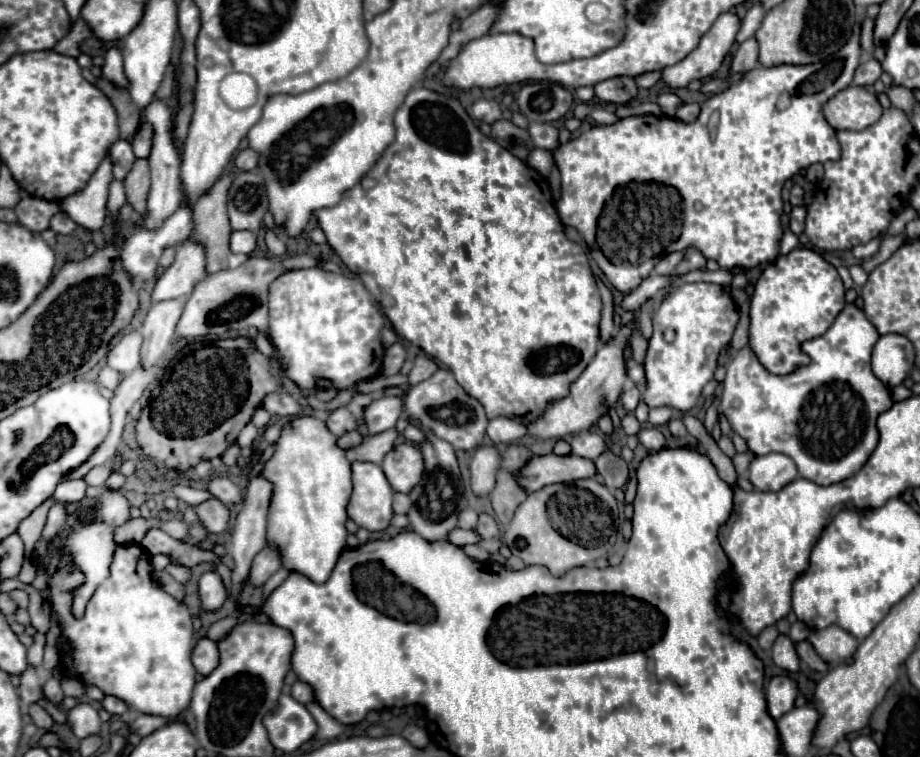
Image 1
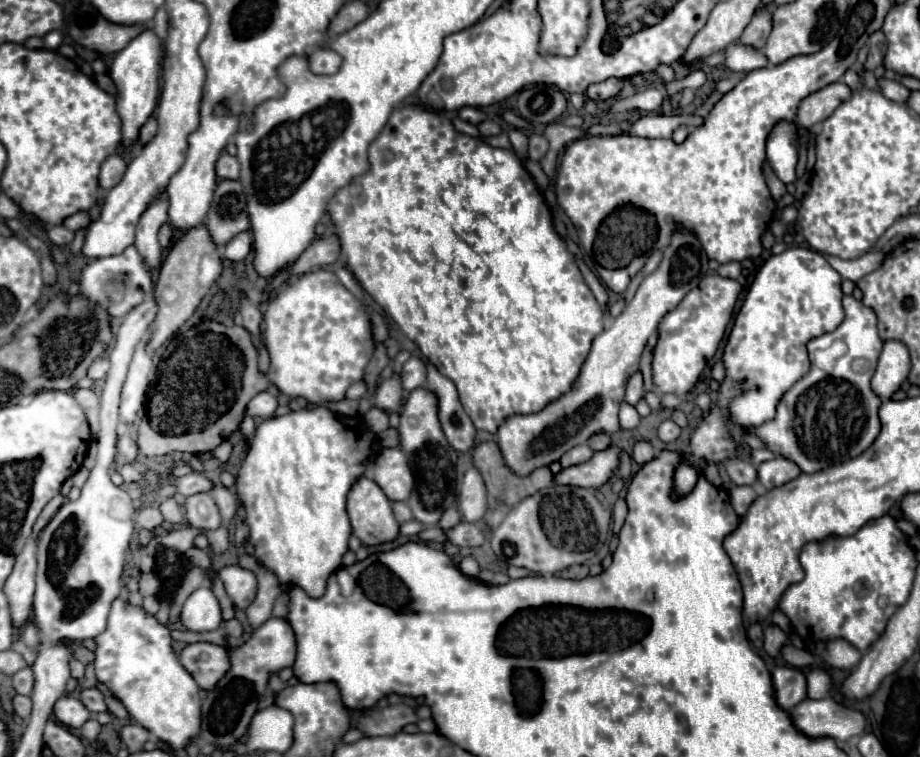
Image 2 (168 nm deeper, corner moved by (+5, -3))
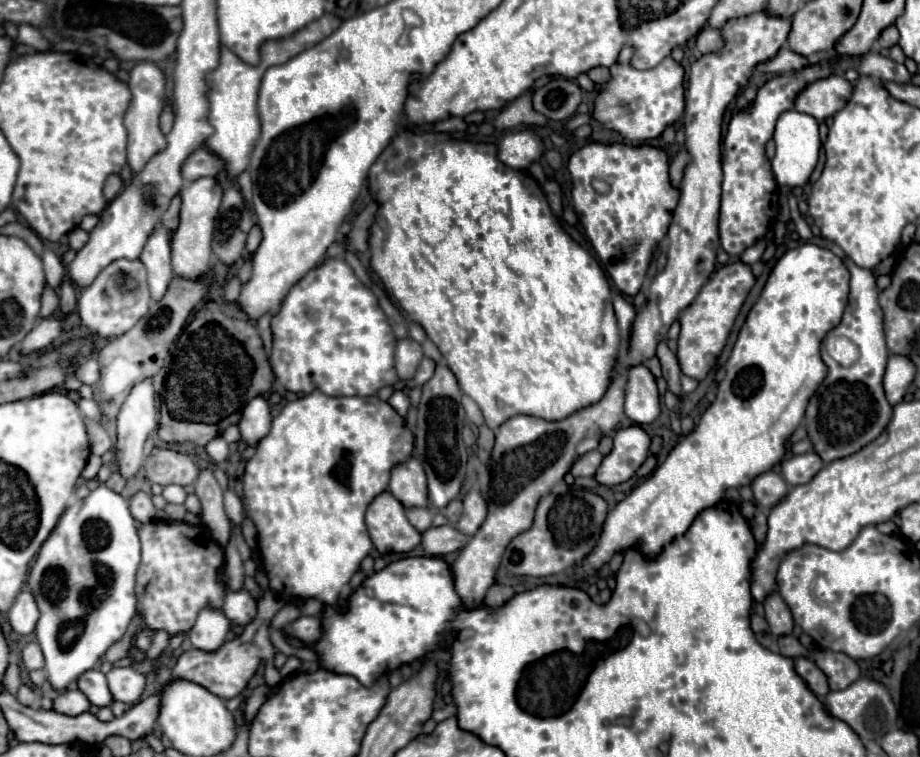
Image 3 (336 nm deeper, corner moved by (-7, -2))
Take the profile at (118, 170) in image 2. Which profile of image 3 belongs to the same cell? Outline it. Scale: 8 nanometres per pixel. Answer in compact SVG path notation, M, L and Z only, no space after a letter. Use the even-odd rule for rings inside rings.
M112 174L112 176L106 180L106 184L104 184L104 198L106 198L108 202L114 200L114 198L118 196L120 188L122 188L122 180L120 180L120 176L118 176L118 174Z

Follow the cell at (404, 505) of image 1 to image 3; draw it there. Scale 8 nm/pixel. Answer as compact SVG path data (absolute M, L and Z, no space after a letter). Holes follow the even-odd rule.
M408 508L406 516L418 532L424 532L432 526L432 512L428 508Z

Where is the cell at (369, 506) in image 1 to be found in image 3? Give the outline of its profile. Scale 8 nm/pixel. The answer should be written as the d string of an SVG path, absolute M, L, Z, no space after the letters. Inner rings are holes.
M382 492L366 510L366 526L380 554L406 554L420 544L420 532L406 520L404 506L390 494Z

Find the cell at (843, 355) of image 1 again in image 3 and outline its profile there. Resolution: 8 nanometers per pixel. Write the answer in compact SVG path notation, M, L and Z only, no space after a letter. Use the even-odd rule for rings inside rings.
M848 256L844 258L844 264L850 270L850 300L844 310L842 322L832 332L842 332L850 342L854 342L860 356L852 366L844 368L834 360L830 364L830 356L824 354L828 376L810 398L810 404L806 408L808 434L814 450L822 456L824 462L832 462L836 458L858 452L886 428L892 416L892 406L888 404L882 386L888 362L888 348L882 336L882 310L878 308L876 276L872 270L856 266Z

